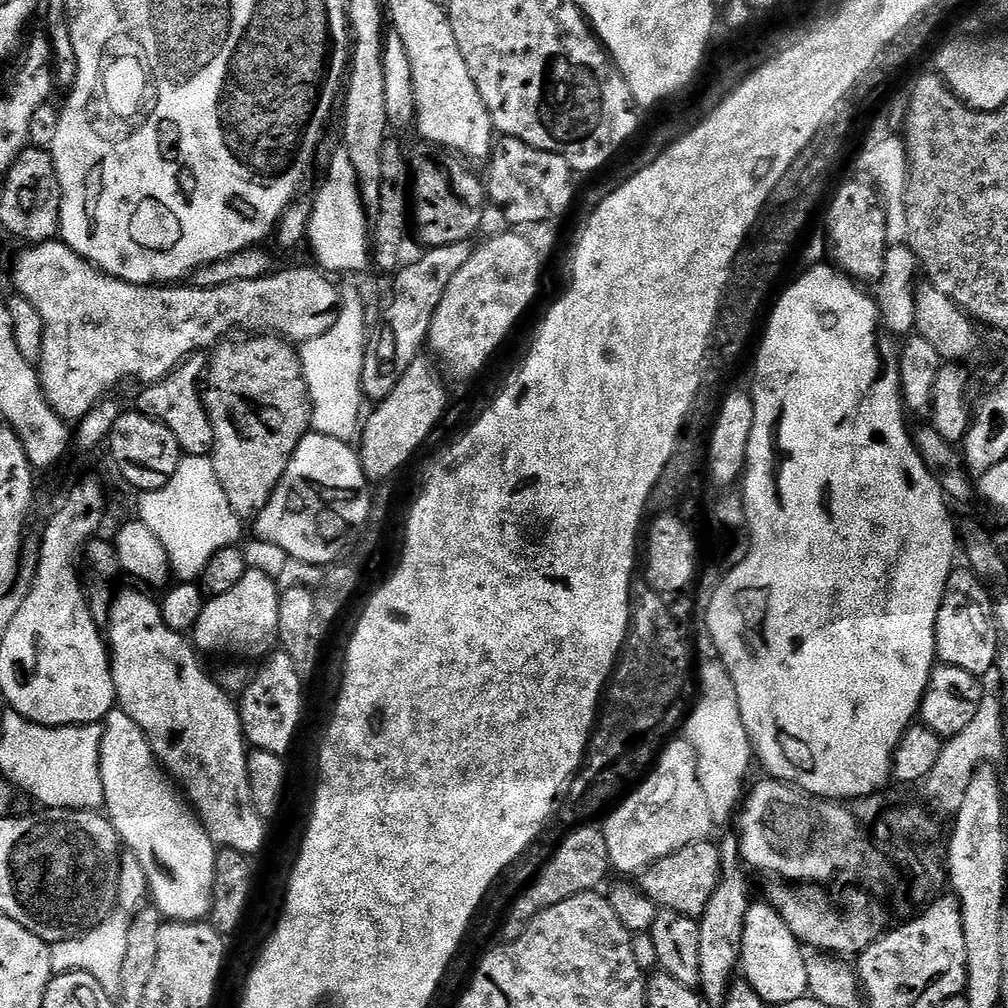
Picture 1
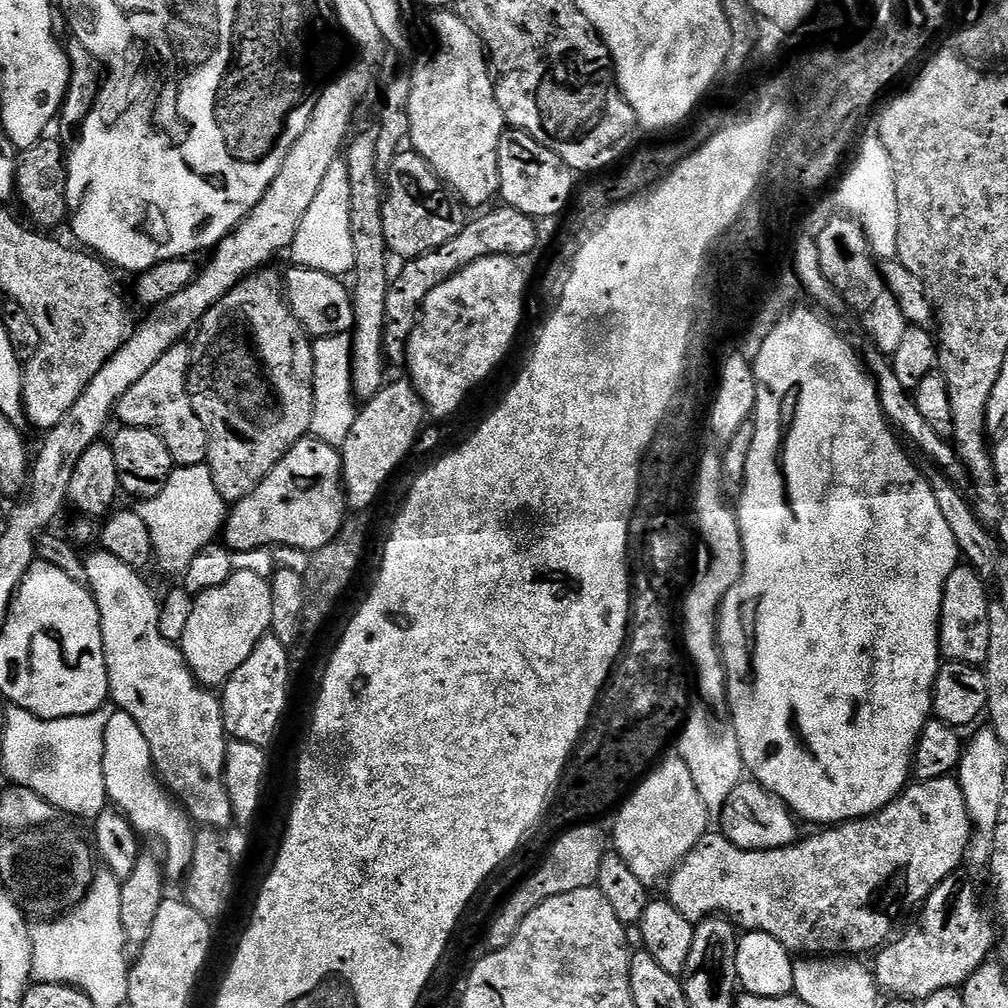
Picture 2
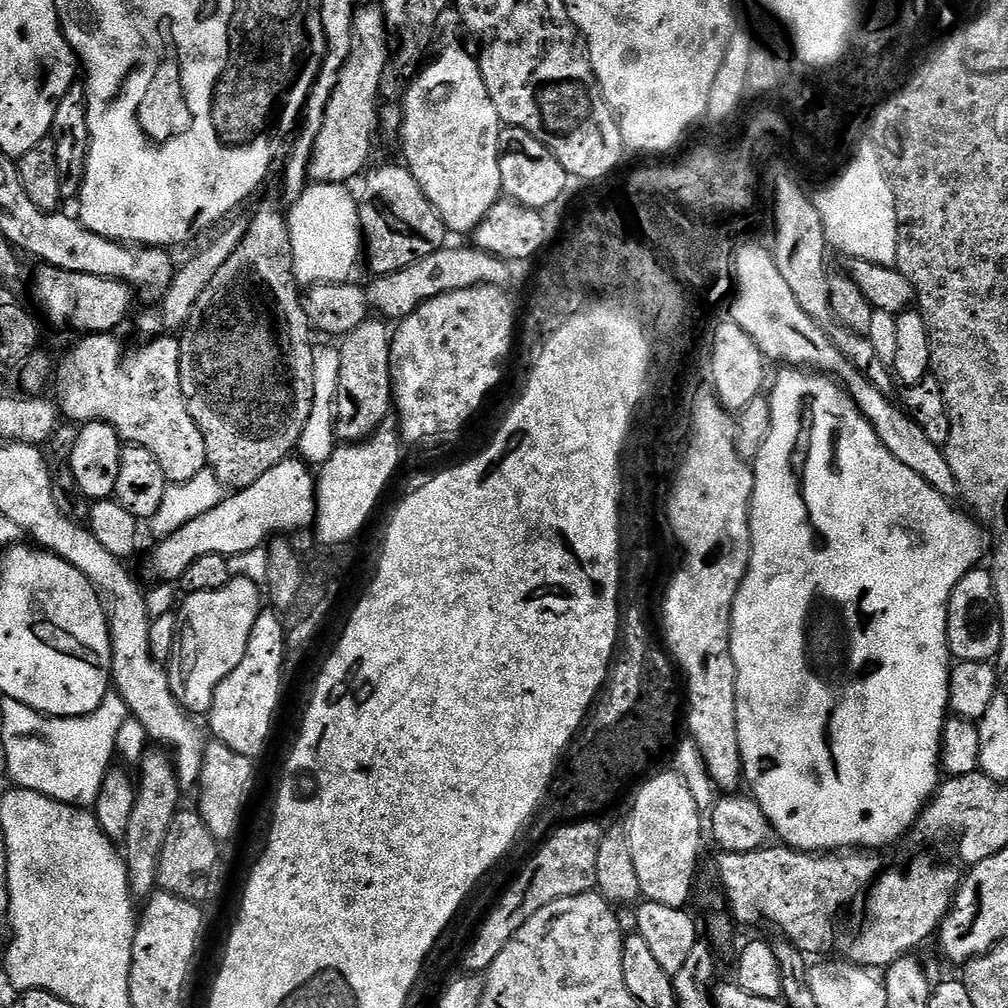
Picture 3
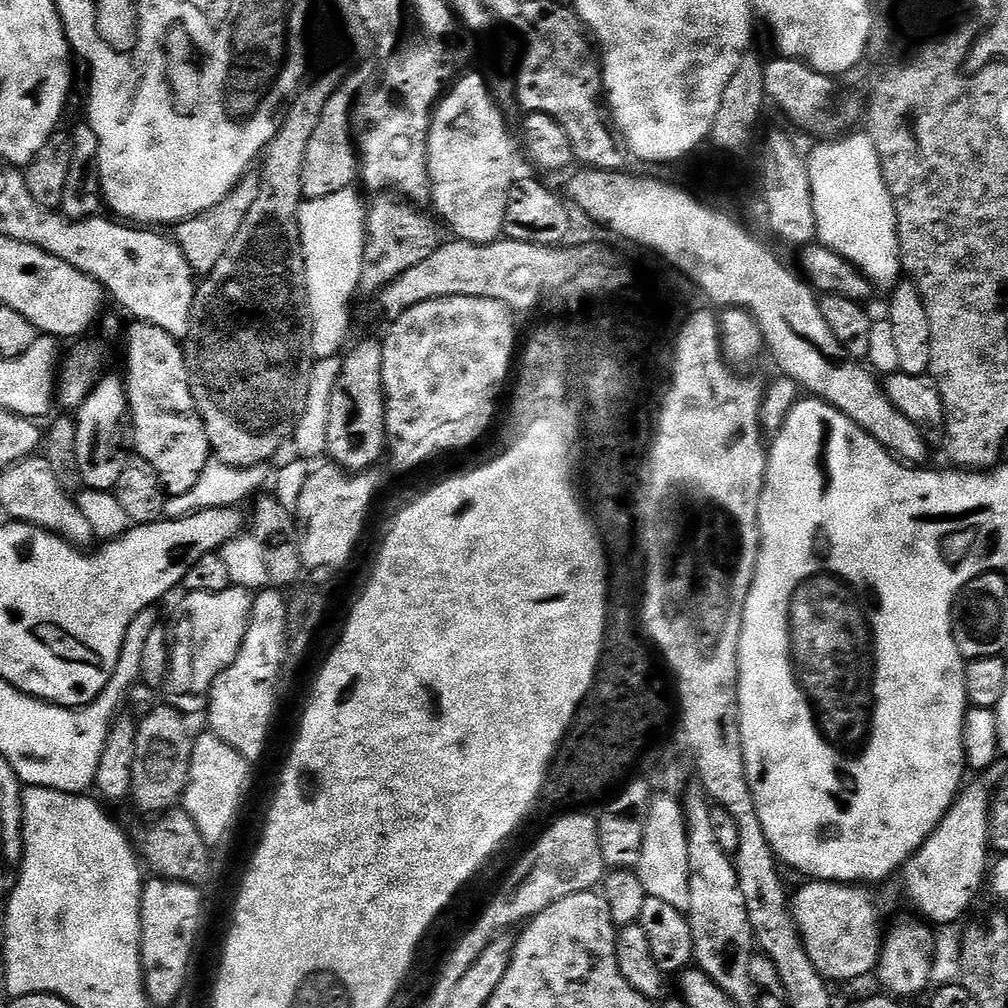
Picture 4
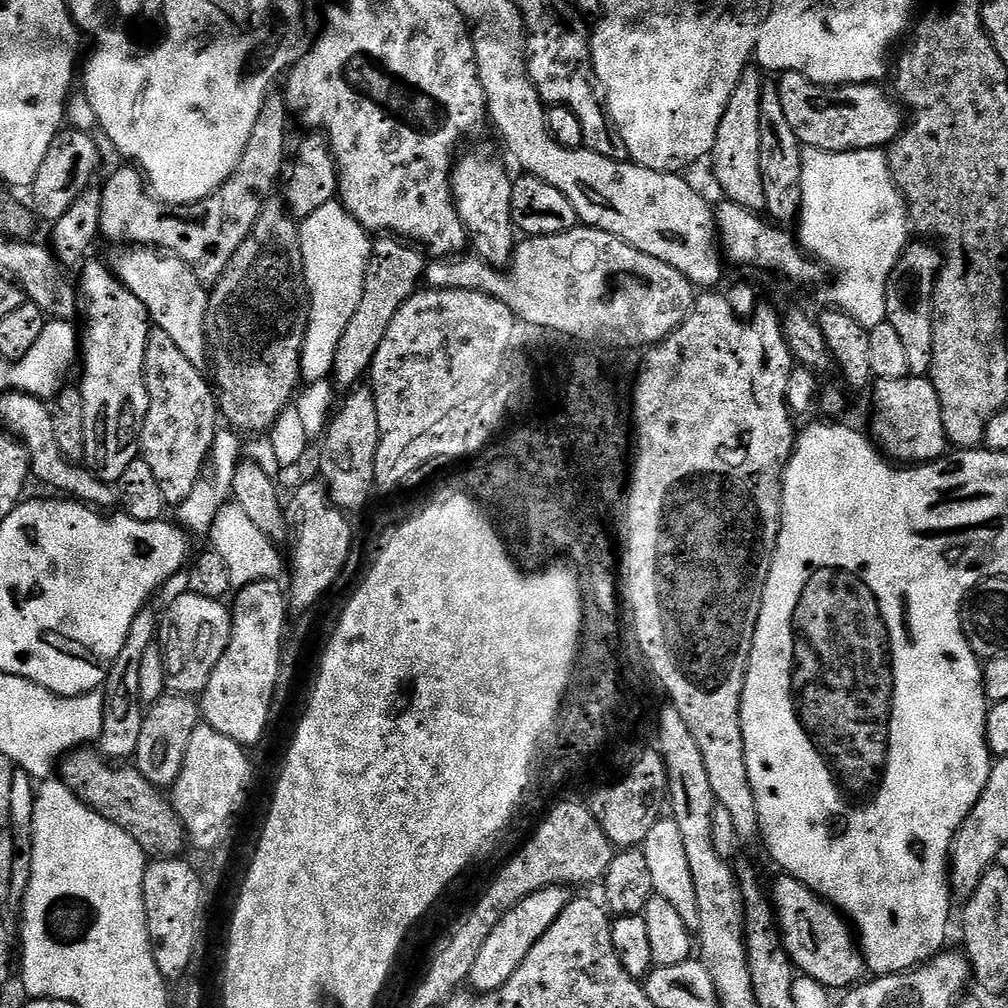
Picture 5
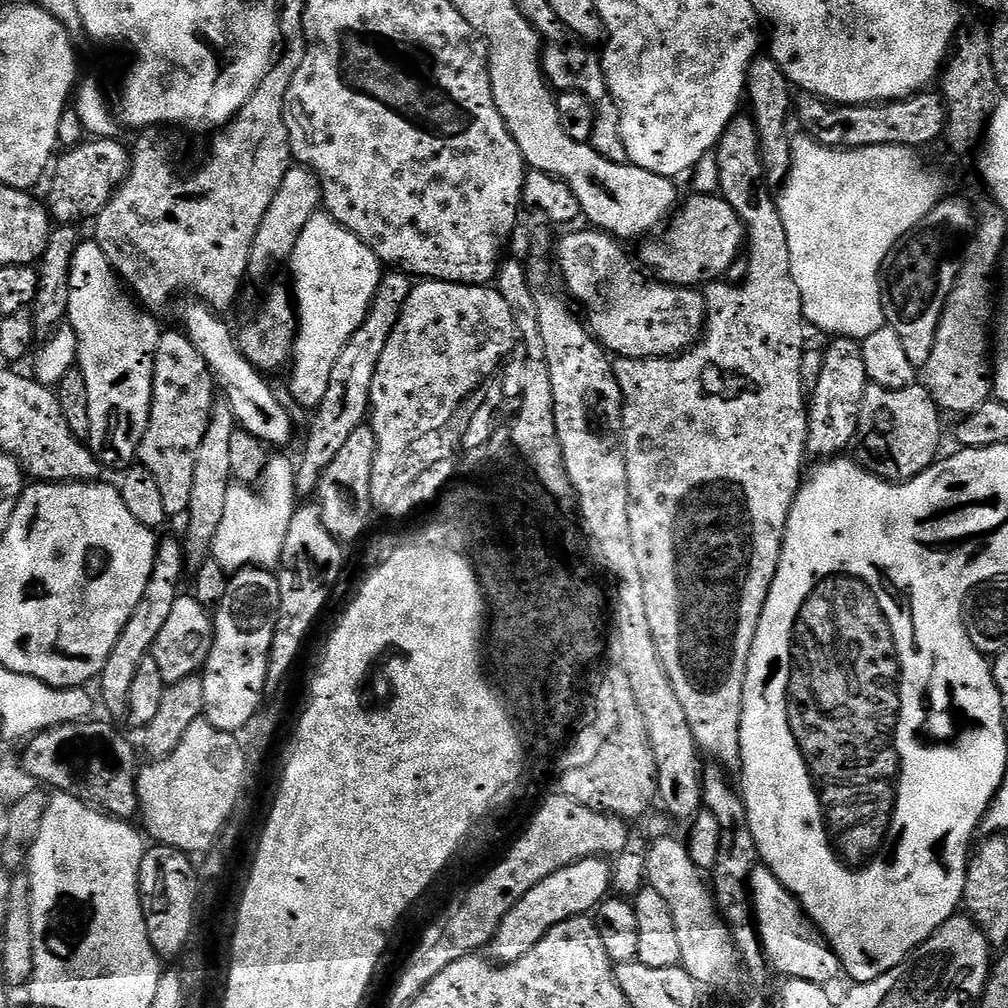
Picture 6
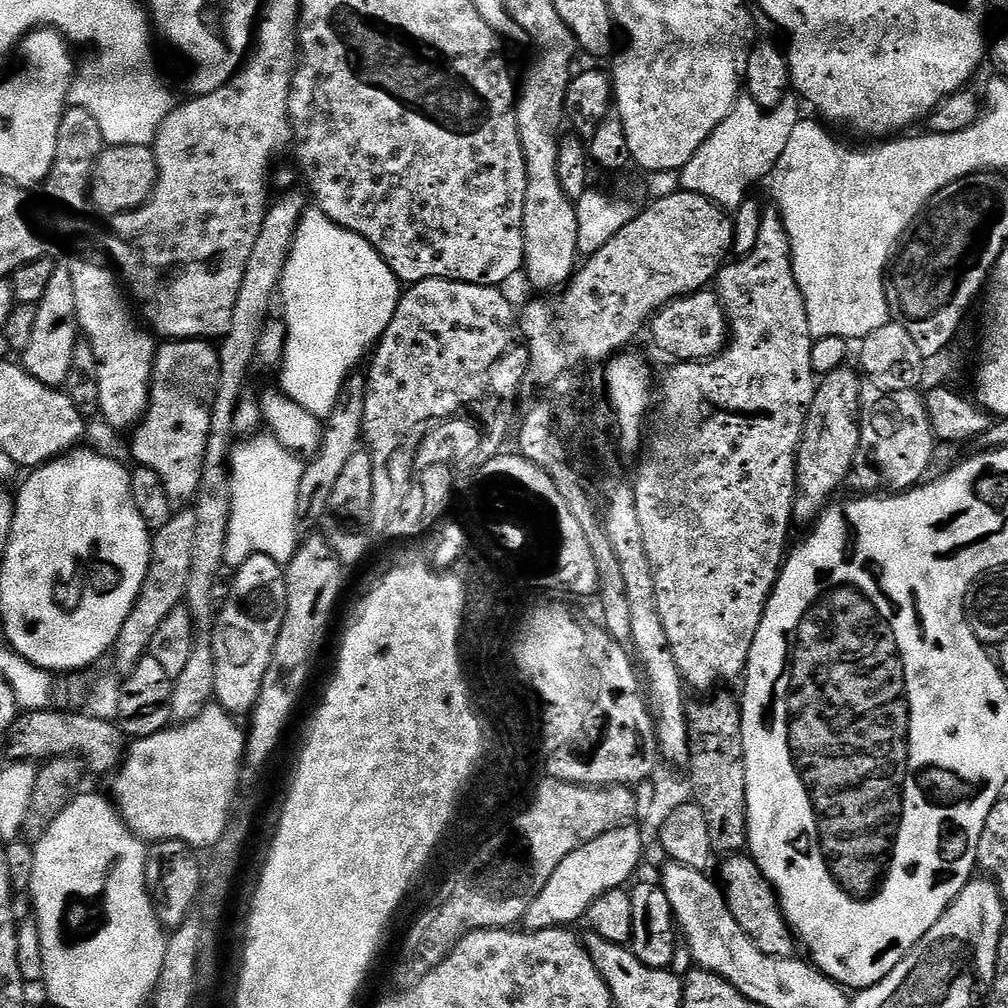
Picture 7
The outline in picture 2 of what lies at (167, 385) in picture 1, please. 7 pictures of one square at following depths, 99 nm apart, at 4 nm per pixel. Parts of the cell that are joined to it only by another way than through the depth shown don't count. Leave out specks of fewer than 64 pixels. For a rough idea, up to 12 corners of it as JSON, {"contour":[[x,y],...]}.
{"contour":[[174,345],[116,403],[126,428],[152,430],[173,465],[205,463],[188,397],[191,347]]}

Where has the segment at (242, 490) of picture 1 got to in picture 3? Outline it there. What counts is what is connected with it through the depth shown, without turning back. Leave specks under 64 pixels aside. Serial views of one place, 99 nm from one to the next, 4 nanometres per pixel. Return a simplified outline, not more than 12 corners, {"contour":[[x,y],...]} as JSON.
{"contour":[[264,204],[180,341],[228,490],[293,455],[314,329]]}

